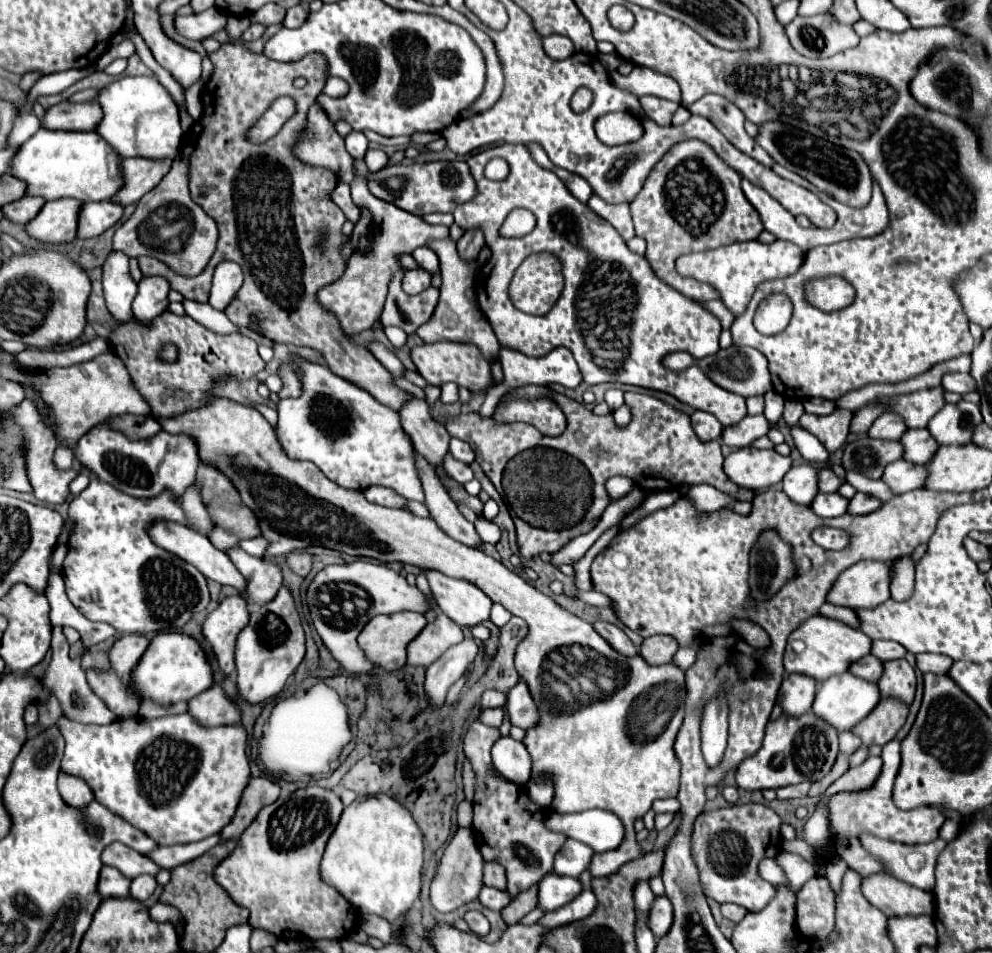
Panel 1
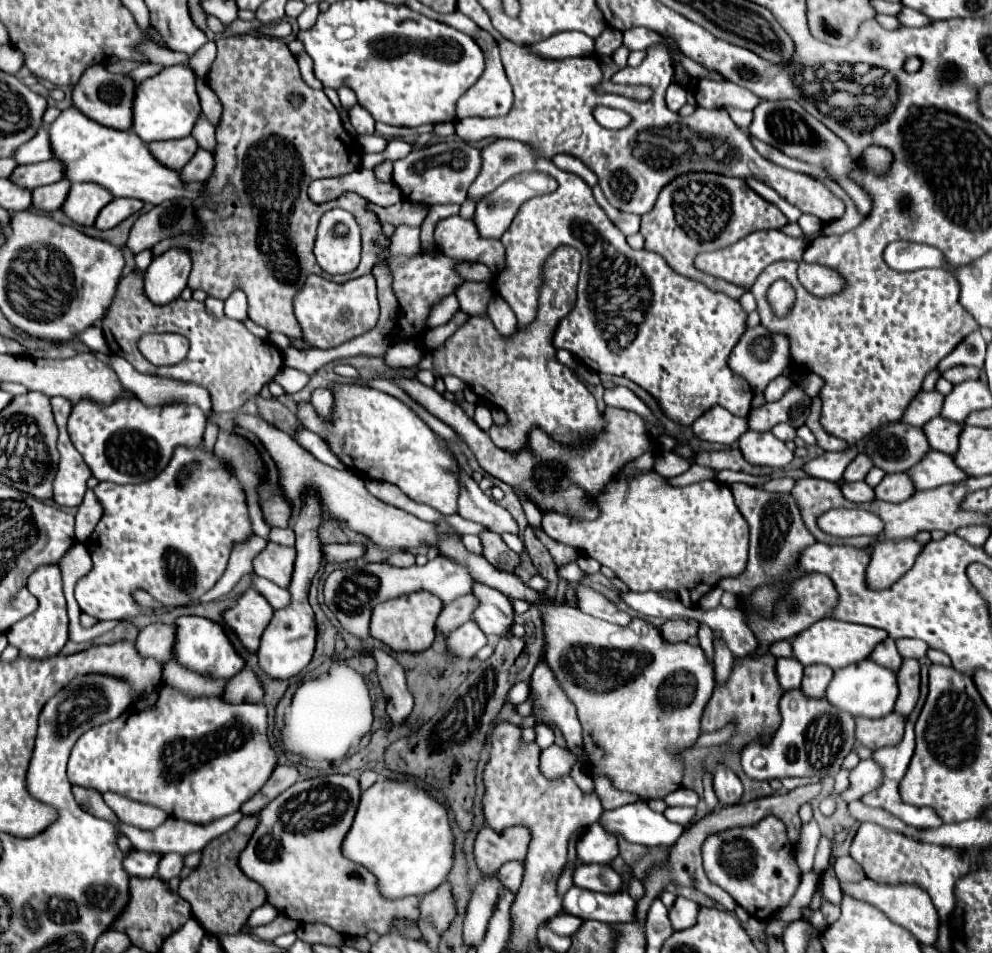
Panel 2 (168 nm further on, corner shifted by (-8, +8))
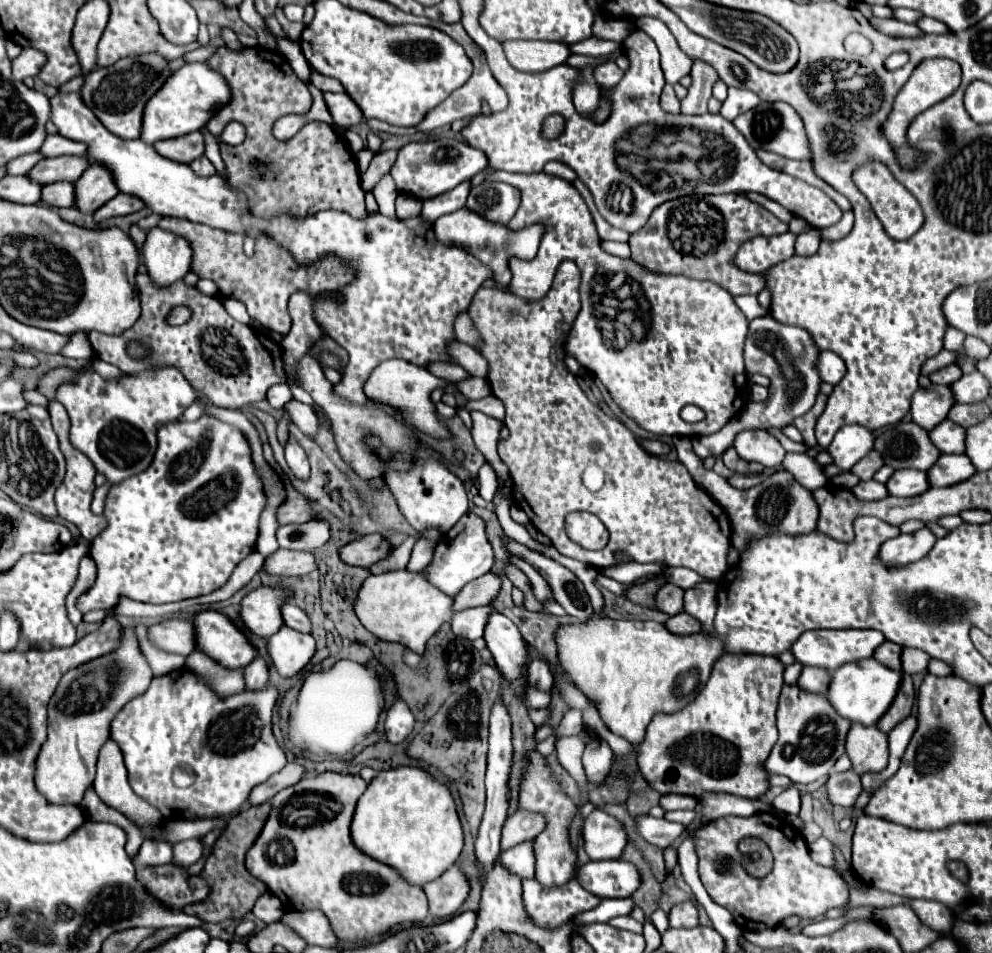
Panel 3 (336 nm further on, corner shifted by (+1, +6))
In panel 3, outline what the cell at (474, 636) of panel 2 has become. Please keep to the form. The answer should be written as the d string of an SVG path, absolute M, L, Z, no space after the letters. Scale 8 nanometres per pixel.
M474 607L474 609L464 609L454 613L450 625L456 637L468 639L468 641L476 641L482 637L484 633L484 625L486 625L486 617L490 613L490 607Z

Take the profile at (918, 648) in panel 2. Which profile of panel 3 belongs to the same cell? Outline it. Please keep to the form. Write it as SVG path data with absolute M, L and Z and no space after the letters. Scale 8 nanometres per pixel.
M902 649L902 671L910 675L926 671L928 661L930 661L928 653L922 653L918 649Z

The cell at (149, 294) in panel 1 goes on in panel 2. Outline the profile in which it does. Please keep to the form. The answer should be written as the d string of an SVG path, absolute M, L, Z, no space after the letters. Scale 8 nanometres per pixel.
M169 249L145 271L145 293L153 303L169 303L171 299L179 297L181 291L187 287L187 279L191 273L191 257L185 249Z

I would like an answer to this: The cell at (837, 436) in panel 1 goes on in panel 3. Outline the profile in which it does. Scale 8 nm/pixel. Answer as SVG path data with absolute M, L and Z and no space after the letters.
M818 393L818 397L816 397L816 403L814 403L814 407L806 413L806 415L802 415L802 417L798 417L796 421L794 421L794 425L798 427L798 431L802 433L802 437L804 437L804 443L808 445L808 447L816 447L816 437L814 437L814 425L816 425L816 419L822 415L822 409L826 407L826 395L822 395L822 393Z

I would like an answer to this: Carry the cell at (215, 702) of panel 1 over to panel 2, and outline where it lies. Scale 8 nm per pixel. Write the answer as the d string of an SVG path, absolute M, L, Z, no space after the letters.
M243 669L241 673L237 673L227 681L223 699L227 699L229 703L243 703L243 701L261 703L263 695L265 691L259 677L251 669Z

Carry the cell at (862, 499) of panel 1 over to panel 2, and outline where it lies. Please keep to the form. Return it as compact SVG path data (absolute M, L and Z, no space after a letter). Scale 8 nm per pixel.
M891 473L887 475L877 487L875 487L875 497L881 501L905 501L915 493L915 485L907 473Z

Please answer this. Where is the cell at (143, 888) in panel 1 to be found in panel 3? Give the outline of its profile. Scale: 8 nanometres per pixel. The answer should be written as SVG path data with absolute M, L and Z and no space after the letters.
M190 839L190 841L180 841L174 845L174 857L172 863L182 865L182 867L190 867L192 863L196 863L202 857L202 843L200 839Z

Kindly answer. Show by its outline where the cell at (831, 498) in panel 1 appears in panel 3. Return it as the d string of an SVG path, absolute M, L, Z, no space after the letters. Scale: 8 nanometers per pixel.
M862 481L852 489L854 497L860 497L860 501L874 501L874 499L884 499L886 493L886 485L884 483L876 483L876 481Z

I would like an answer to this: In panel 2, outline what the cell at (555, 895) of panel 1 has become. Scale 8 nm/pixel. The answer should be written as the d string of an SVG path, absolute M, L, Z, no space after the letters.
M581 865L573 875L573 883L599 893L617 893L623 887L623 877L611 865Z

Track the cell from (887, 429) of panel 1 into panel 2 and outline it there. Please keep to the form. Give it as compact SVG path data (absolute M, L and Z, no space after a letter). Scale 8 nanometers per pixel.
M921 391L915 397L915 403L911 403L911 407L907 409L907 415L903 415L903 421L923 427L927 421L935 419L941 413L943 399L945 397L939 391Z

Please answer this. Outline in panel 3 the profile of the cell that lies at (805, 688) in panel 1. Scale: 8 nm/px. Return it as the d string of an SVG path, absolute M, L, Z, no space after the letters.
M804 667L796 685L800 689L806 689L808 693L826 693L828 685L830 685L830 677L828 677L826 669Z

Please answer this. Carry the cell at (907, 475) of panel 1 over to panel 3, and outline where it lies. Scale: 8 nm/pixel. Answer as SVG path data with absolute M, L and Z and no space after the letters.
M940 455L938 461L926 471L930 487L950 487L966 481L976 469L966 455Z

